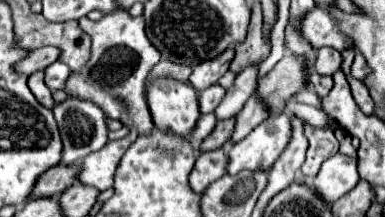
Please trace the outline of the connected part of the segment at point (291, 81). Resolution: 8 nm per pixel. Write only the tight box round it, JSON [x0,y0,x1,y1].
[257,54,303,114]

